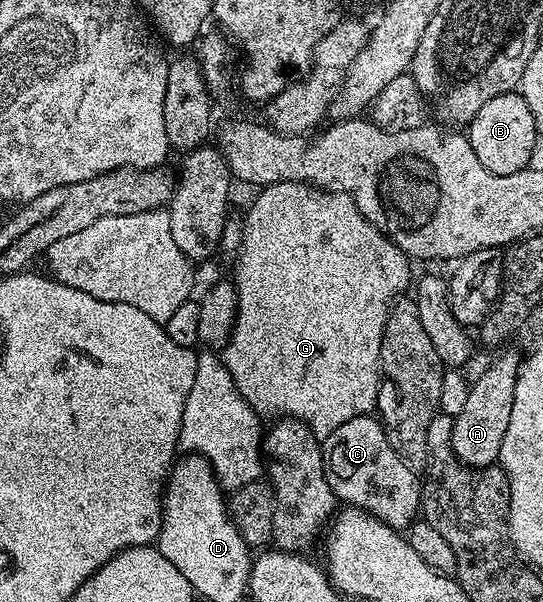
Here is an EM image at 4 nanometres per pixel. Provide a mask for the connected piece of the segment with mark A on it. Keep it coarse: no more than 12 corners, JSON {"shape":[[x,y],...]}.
{"shape":[[501,355],[452,420],[456,460],[498,462],[522,358]]}

